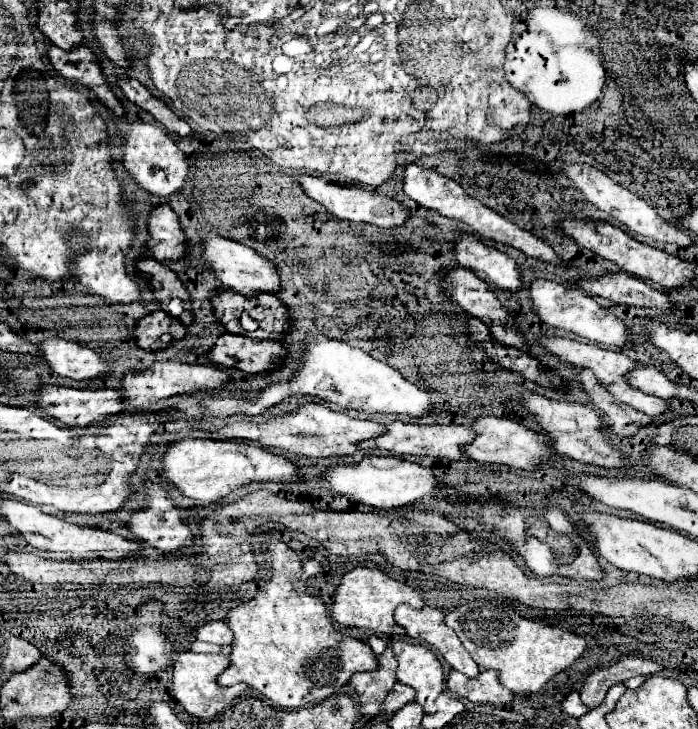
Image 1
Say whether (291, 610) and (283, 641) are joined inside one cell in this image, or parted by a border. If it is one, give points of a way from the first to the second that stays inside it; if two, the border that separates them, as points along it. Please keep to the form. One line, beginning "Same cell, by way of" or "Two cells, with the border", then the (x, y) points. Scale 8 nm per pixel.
Same cell, by way of (287, 638)

